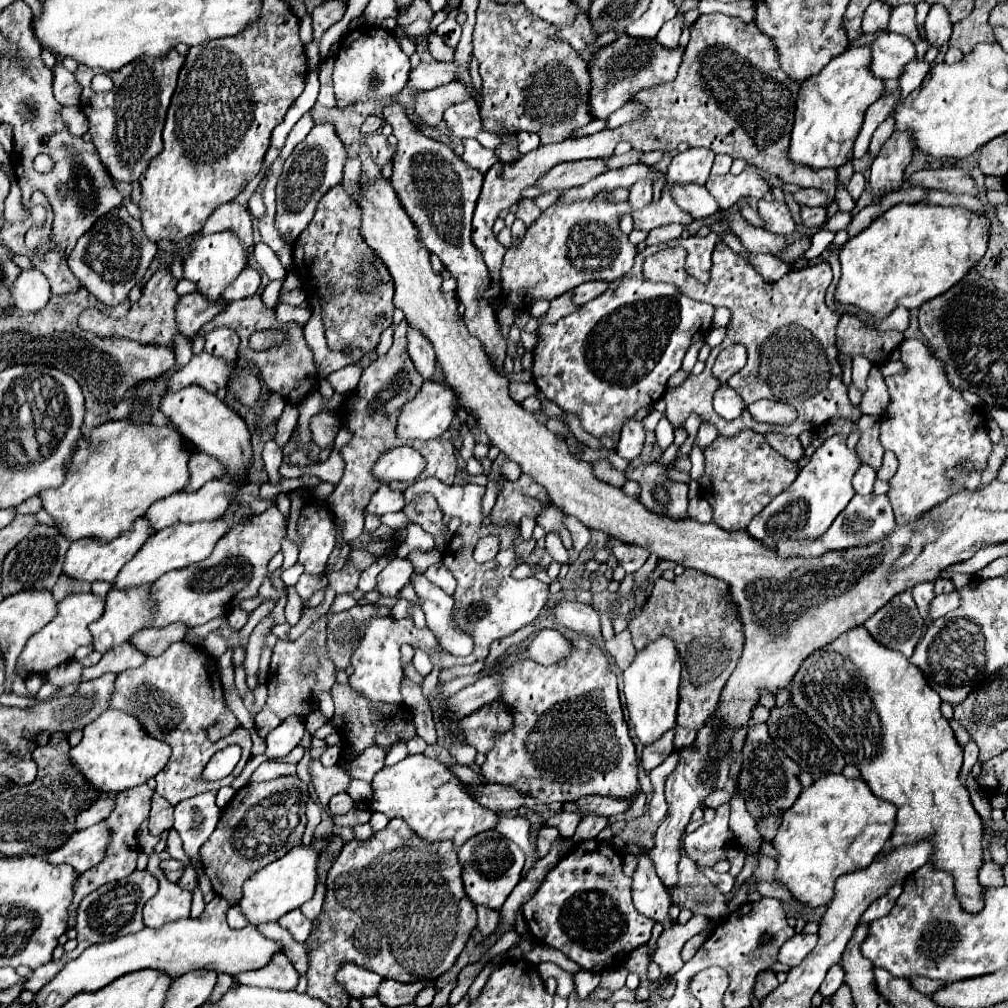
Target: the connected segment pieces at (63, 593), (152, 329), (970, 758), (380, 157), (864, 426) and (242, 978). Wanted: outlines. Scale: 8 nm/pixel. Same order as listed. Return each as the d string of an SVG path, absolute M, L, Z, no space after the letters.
M61 575L59 581L57 581L55 587L53 587L53 597L55 597L57 601L61 601L61 599L65 599L69 593L77 593L77 591L91 591L91 583L85 583L85 581L79 581L79 579Z
M159 269L157 273L151 275L151 279L141 287L141 299L131 303L131 309L125 317L121 319L113 319L109 315L105 315L99 309L85 309L79 315L79 327L81 329L89 329L97 335L109 335L109 337L125 337L125 339L133 339L141 345L173 345L175 337L179 335L177 329L177 321L175 321L175 305L177 305L177 291L175 291L177 279L173 279L173 275L167 269Z
M969 741L965 747L963 747L963 755L965 755L965 759L963 759L963 767L961 767L961 777L959 777L959 781L961 781L961 785L965 785L965 779L967 779L967 775L969 775L969 771L971 771L971 767L977 763L977 745L973 743L973 741Z
M373 133L371 137L367 137L363 141L369 145L373 161L377 163L379 169L383 169L387 163L393 163L393 159L395 159L395 147L391 147L381 133Z
M863 414L860 419L854 422L854 426L860 432L860 439L856 446L859 457L863 459L863 463L871 465L873 469L879 469L885 453L885 449L879 442L879 417Z
M279 951L271 957L267 967L255 971L247 971L237 975L239 983L243 985L255 985L255 987L277 987L281 991L295 989L297 985L297 971L291 965L291 961Z

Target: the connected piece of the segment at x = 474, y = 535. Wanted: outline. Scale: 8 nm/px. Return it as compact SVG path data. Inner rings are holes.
M423 479L423 481L415 481L413 485L407 487L405 491L405 501L411 503L417 499L417 495L423 493L431 493L441 511L449 517L459 517L461 525L455 531L451 543L447 545L445 553L443 553L443 563L447 565L447 569L453 573L453 577L457 579L457 589L455 589L455 619L457 625L463 631L469 631L469 635L473 635L475 639L475 649L469 657L453 657L445 651L441 651L441 667L455 667L455 665L471 665L477 659L485 659L489 655L489 645L495 639L503 639L511 633L515 633L517 629L525 627L527 623L531 623L539 611L545 607L547 599L549 599L549 585L539 581L537 577L527 577L527 579L513 579L513 569L517 567L517 553L515 553L515 539L519 533L519 527L515 523L507 523L507 525L483 525L483 511L481 511L481 501L485 495L485 487L481 485L445 485L439 479ZM483 535L497 535L501 539L501 549L497 553L497 557L489 563L475 563L473 561L473 547L477 543L479 537Z

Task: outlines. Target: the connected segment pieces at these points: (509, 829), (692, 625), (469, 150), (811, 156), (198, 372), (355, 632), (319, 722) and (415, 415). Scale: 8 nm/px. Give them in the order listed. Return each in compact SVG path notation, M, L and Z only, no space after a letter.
M515 815L515 817L505 817L501 819L501 827L497 827L497 831L501 831L507 839L511 839L513 843L517 843L525 855L527 855L527 861L525 861L525 869L523 869L523 877L527 877L529 869L537 863L539 859L539 853L537 853L537 843L535 843L535 835L533 835L533 829L531 829L531 823L527 817L521 817L521 815Z
M686 569L686 582L680 578L668 581L659 578L643 613L629 623L635 649L645 647L659 635L675 639L683 665L683 685L679 689L679 711L675 727L675 749L693 743L701 723L709 719L719 703L721 691L737 667L743 651L743 627L733 619L729 603L729 587L715 577L694 569Z
M465 139L463 145L465 145L465 153L461 155L461 159L463 159L469 167L477 169L479 173L485 173L491 165L497 163L495 153L493 153L491 149L485 149L483 145L479 145L475 139Z
M849 47L833 57L823 71L801 83L795 111L795 127L791 131L789 159L811 169L839 167L849 161L853 139L861 129L863 115L885 91L885 85L871 71L871 47Z
M201 351L199 355L193 355L193 359L171 377L169 389L201 385L209 393L217 393L217 389L223 389L227 385L231 369L233 367L227 363L227 359Z
M355 605L353 609L341 611L331 617L327 627L327 653L337 669L345 669L349 665L349 657L357 639L361 637L361 623L371 615L389 615L389 607L381 605Z
M317 709L317 711L315 711L315 713L305 721L305 725L307 725L307 731L309 731L309 733L317 731L317 729L319 729L319 727L323 727L325 723L327 723L327 719L323 717L323 713L321 713L319 709Z
M425 381L421 391L417 393L417 397L403 407L403 411L399 415L397 435L403 439L423 439L423 441L439 437L443 431L449 429L449 425L459 409L461 409L461 399L447 381L443 381L443 383Z

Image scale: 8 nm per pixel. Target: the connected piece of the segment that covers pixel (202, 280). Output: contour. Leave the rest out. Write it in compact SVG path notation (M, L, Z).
M221 231L213 235L199 235L191 241L189 253L183 263L183 275L185 279L197 283L199 293L207 295L209 299L219 299L223 289L243 271L247 265L247 253L241 239L231 231Z

